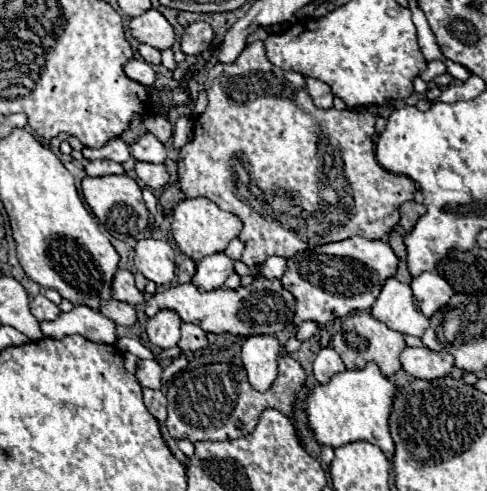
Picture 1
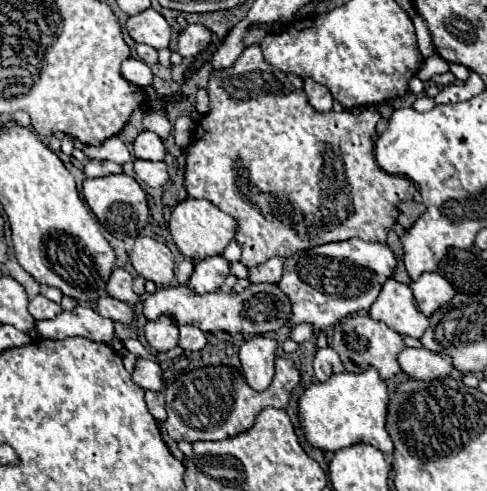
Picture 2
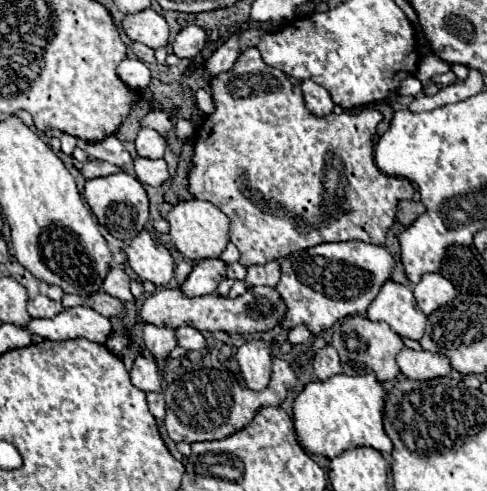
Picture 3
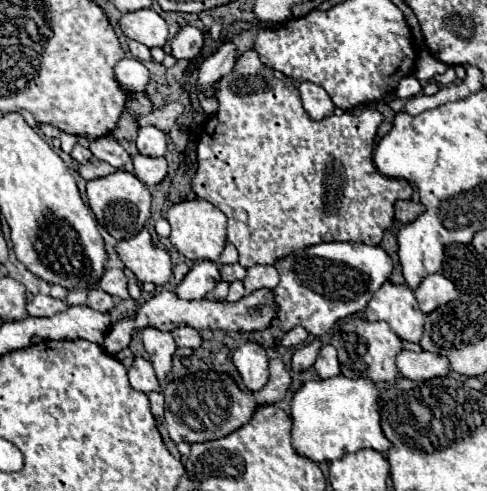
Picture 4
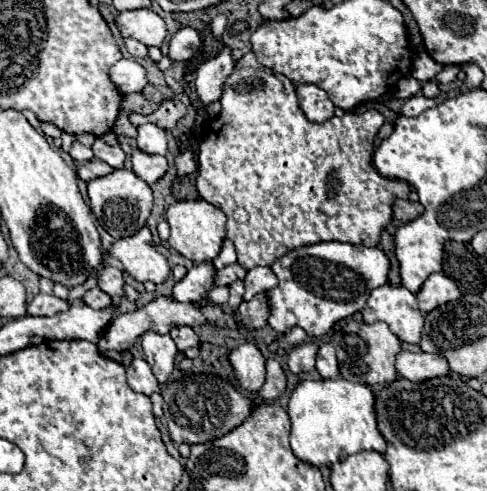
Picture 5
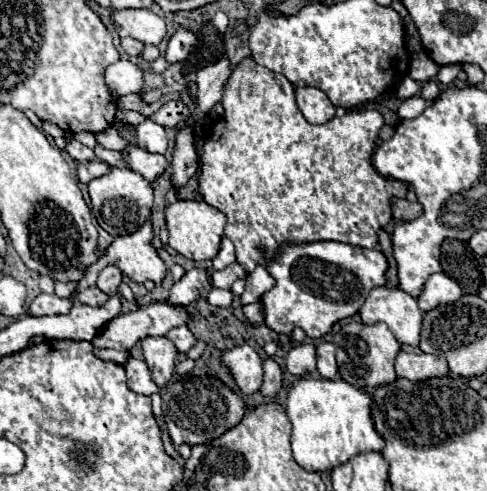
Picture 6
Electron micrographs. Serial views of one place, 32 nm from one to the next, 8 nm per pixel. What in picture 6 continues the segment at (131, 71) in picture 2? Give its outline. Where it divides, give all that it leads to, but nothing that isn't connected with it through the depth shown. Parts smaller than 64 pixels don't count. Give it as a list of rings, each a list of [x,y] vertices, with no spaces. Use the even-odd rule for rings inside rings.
[[[118,60],[106,68],[106,84],[114,96],[126,96],[144,88],[144,72],[130,60]]]

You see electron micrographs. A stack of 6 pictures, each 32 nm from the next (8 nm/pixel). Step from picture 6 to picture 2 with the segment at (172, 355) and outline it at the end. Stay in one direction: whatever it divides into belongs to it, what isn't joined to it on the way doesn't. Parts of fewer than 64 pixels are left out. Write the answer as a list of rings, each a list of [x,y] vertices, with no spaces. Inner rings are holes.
[[[168,314],[158,316],[156,320],[148,320],[144,334],[146,334],[148,344],[156,352],[166,352],[178,344],[178,324]]]

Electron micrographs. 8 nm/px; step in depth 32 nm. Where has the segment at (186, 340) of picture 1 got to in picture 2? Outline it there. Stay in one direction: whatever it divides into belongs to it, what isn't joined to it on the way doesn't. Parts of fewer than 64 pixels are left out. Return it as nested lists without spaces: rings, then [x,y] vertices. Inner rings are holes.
[[[186,324],[186,326],[180,326],[180,342],[178,346],[182,350],[202,350],[206,346],[206,334],[192,326],[192,324]]]

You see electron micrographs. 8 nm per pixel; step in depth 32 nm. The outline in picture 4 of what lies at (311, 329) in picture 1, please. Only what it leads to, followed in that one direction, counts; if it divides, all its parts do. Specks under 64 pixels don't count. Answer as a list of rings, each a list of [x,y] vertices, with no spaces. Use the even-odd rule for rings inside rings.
[[[296,326],[296,328],[292,328],[286,336],[284,336],[284,340],[280,342],[282,346],[290,346],[290,348],[296,348],[296,346],[300,346],[302,342],[306,342],[308,340],[308,332],[306,332],[306,328],[302,328],[302,326]]]

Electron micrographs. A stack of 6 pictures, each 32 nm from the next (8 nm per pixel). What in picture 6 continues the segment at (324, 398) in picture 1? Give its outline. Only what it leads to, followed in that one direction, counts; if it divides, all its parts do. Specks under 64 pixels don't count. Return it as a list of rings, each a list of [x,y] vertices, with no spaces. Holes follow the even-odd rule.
[[[298,380],[290,388],[288,404],[286,404],[286,412],[292,422],[292,452],[296,462],[310,472],[322,472],[348,462],[356,454],[370,452],[370,450],[380,452],[386,442],[374,428],[374,420],[370,416],[372,412],[370,404],[372,404],[372,398],[364,388],[348,384],[344,380]]]

